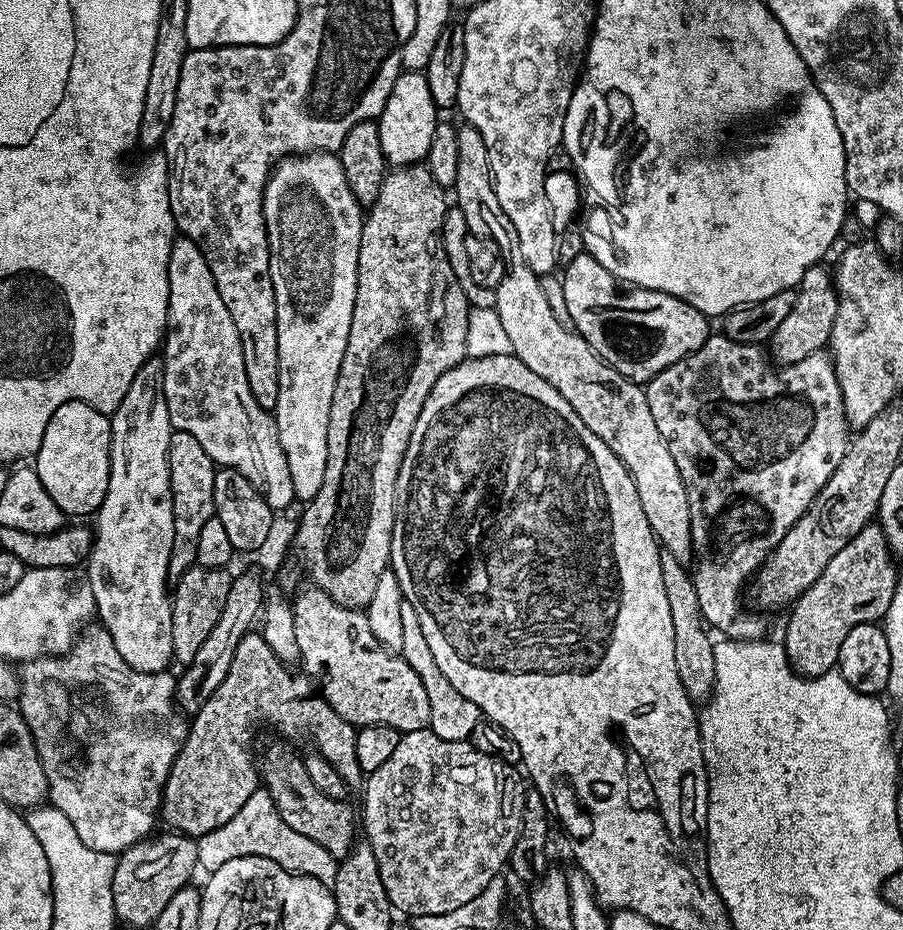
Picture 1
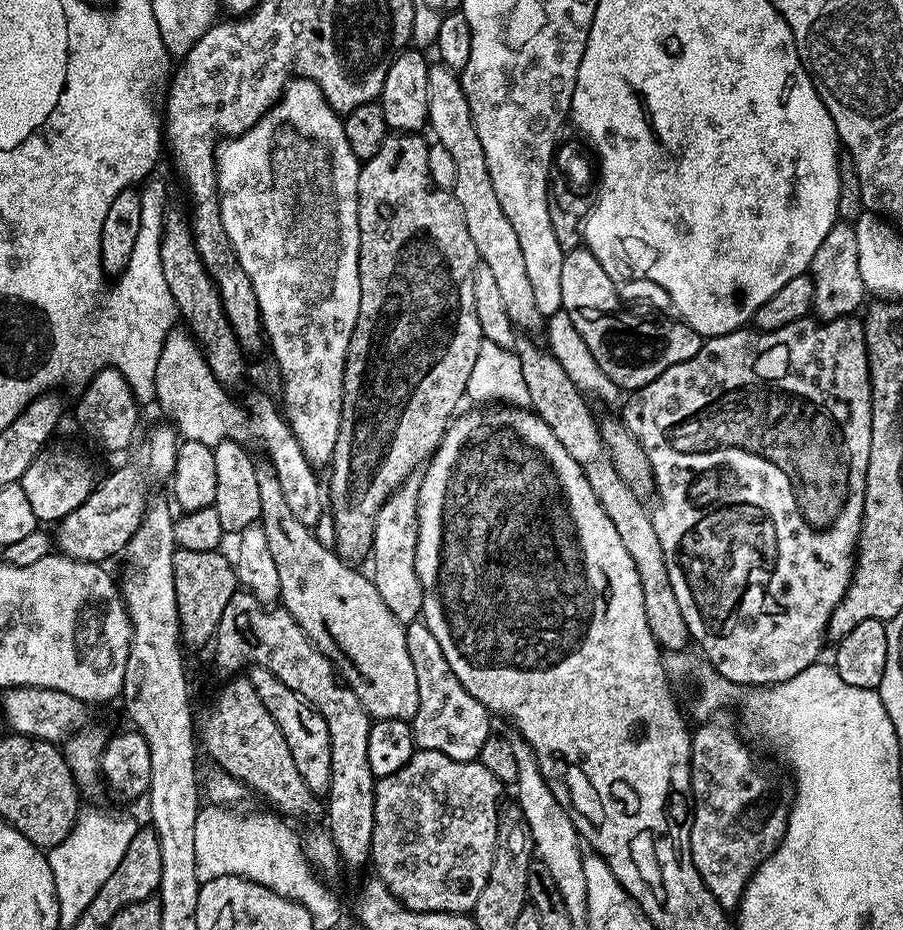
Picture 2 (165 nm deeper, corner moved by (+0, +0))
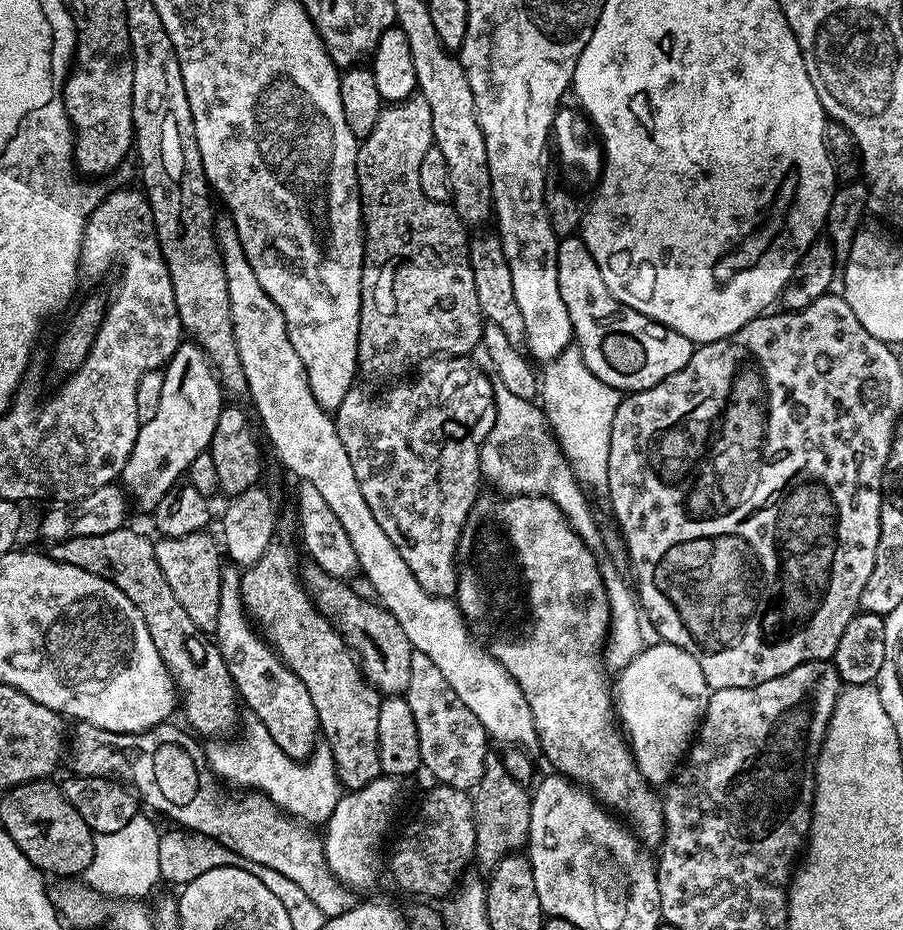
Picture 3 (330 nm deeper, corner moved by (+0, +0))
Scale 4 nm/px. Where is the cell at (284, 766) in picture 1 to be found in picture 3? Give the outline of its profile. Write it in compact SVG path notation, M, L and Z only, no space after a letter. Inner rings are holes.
M125 526L110 530L110 534L90 534L90 538L58 540L51 548L52 559L106 578L118 586L118 590L122 590L130 602L134 602L150 630L150 638L154 638L154 646L162 662L172 675L177 693L182 697L182 712L184 708L187 727L193 733L201 737L220 738L231 733L228 731L232 727L237 727L236 687L220 647L209 633L194 626L182 602L174 598L174 590L170 590L170 582L166 582L166 574L162 574L162 566L156 557L156 546L151 539L148 541L142 533L135 532L131 526Z

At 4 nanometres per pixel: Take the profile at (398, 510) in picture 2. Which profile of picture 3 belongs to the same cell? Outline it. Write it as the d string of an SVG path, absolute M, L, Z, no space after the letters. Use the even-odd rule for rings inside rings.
M441 354L419 365L415 375L393 383L389 387L393 387L389 392L384 392L381 396L374 397L373 400L366 389L360 388L360 386L352 387L334 410L338 438L342 438L342 442L346 446L346 454L350 454L350 458L354 462L354 474L362 486L362 498L366 498L366 506L370 506L370 514L374 514L378 526L382 526L382 530L386 530L386 538L390 538L390 542L394 542L394 546L402 554L403 560L406 561L406 566L410 566L410 574L414 574L414 578L418 578L418 586L422 586L422 590L426 590L435 596L451 597L456 591L460 531L463 529L465 522L468 521L469 512L473 511L475 504L472 503L476 500L476 491L480 488L480 480L482 481L479 458L480 447L496 420L493 381L487 371L484 373L478 365L471 364L470 361L471 359L463 356Z

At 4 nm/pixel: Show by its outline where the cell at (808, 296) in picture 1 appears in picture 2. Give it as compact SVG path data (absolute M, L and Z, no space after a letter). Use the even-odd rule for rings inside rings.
M838 222L832 227L830 234L822 238L812 259L810 275L814 282L812 312L821 321L850 316L861 311L866 289L862 274L858 271L858 234L851 223Z

